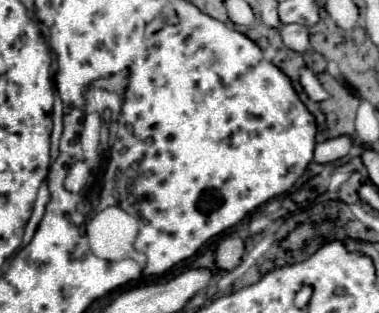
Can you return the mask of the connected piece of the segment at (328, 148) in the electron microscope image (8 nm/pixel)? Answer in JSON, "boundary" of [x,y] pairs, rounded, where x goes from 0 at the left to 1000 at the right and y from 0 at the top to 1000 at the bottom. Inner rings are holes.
{"boundary":[[[897,431],[887,444],[865,444],[834,463],[828,514],[834,521],[876,521],[897,502],[908,502],[934,470],[934,444],[923,431]]]}

